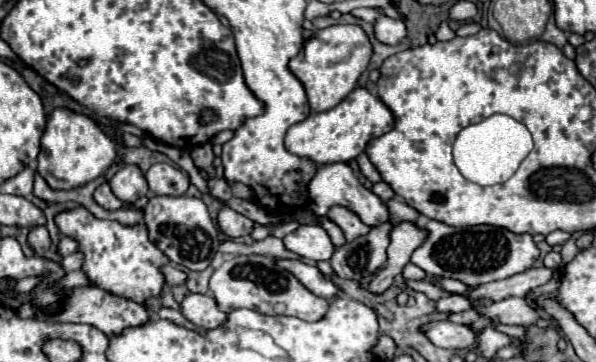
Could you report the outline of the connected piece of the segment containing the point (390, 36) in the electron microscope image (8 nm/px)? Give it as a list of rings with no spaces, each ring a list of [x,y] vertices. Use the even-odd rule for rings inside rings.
[[[380,17],[374,23],[374,33],[376,39],[386,43],[386,45],[398,45],[402,39],[406,39],[406,25],[404,21],[390,19],[390,17]]]

